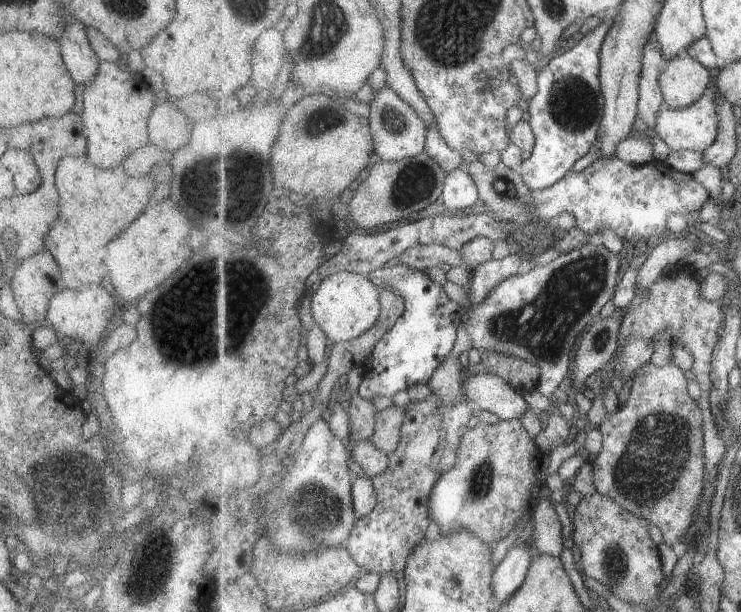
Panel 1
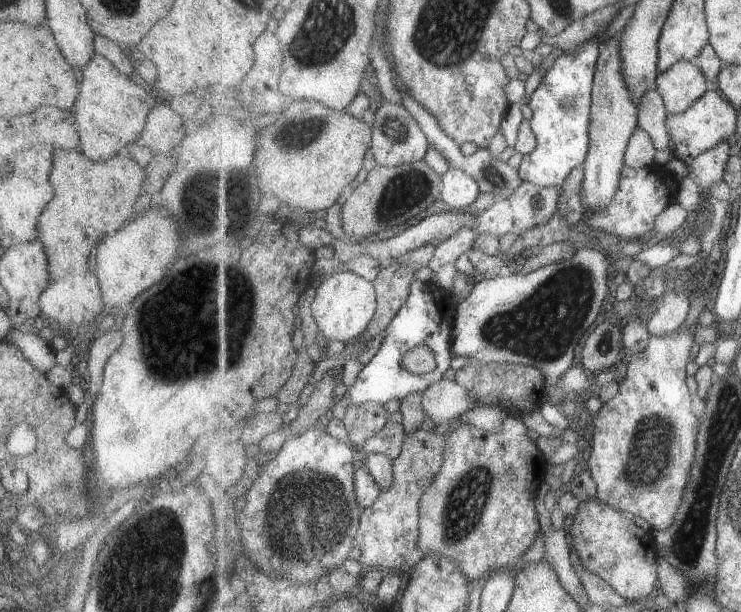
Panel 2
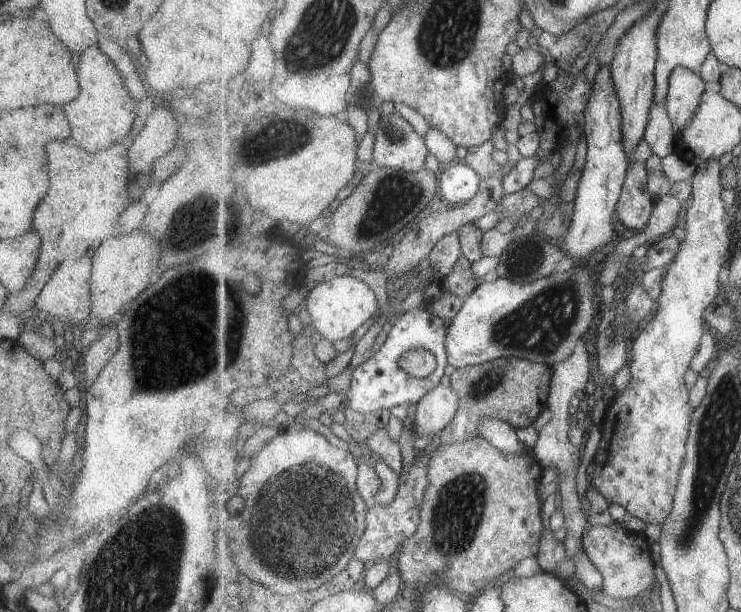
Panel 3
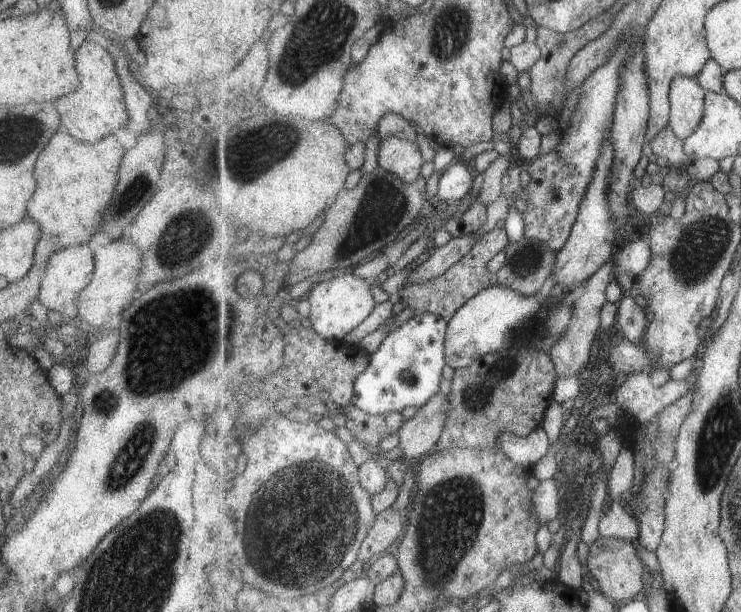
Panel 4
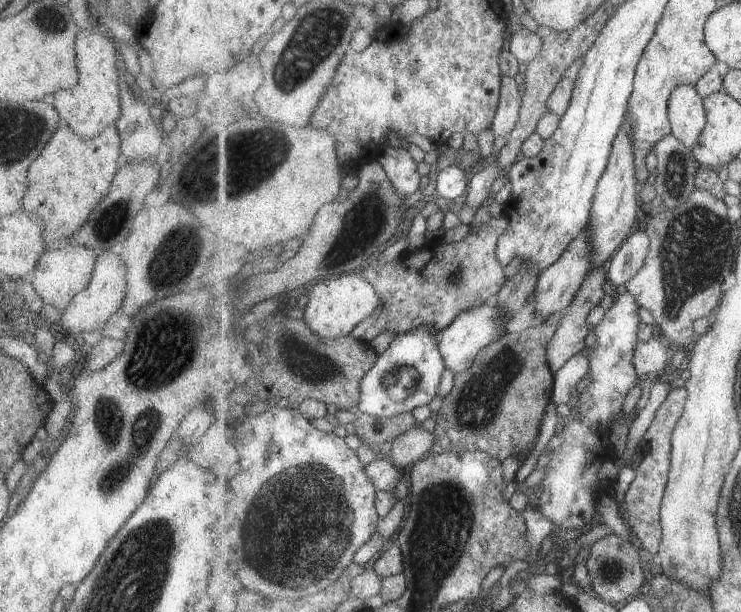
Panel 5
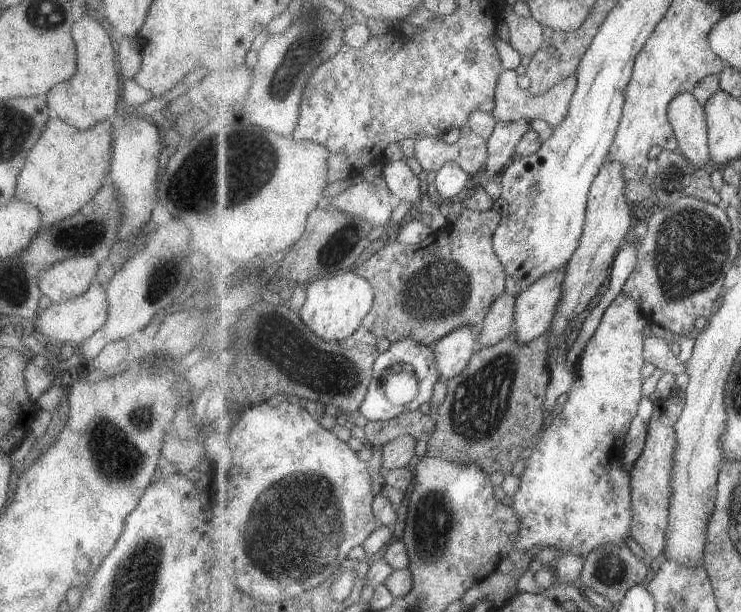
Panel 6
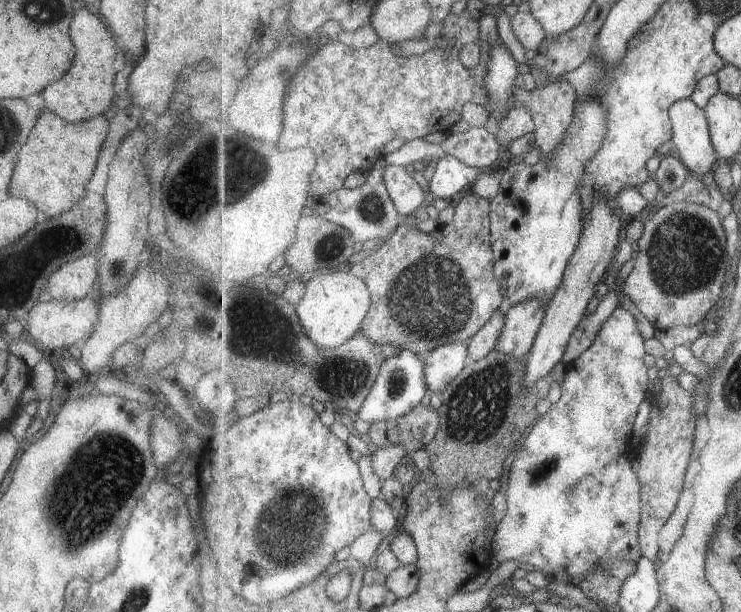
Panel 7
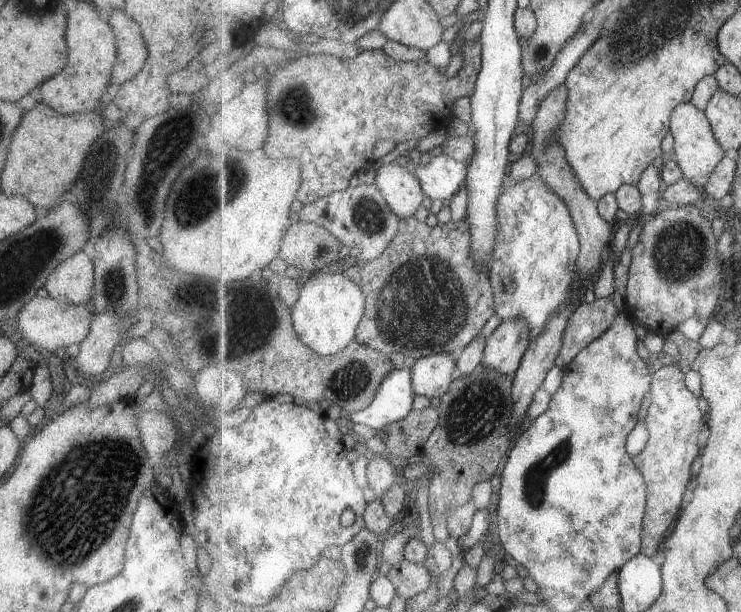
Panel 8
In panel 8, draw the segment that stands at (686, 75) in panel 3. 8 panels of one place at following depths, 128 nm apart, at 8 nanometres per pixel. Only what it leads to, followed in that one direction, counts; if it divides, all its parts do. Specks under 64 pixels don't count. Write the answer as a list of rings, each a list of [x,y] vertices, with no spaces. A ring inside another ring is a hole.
[[[692,102],[681,103],[671,112],[671,136],[674,139],[674,148],[671,156],[683,169],[685,178],[703,190],[709,182],[709,177],[725,158],[725,150],[719,144],[713,132],[711,121],[706,111],[697,108]]]

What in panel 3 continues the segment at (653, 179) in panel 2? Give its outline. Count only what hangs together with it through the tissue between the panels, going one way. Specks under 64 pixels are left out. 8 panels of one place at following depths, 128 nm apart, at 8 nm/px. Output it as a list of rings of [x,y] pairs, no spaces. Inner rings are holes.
[[[630,163],[616,215],[627,228],[643,230],[651,221],[656,201],[647,190],[647,163]]]

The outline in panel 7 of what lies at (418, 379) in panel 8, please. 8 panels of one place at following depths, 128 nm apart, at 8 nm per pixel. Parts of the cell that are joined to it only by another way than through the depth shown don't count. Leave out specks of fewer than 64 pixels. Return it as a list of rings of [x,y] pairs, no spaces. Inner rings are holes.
[[[469,341],[444,344],[425,356],[425,376],[430,393],[440,394],[460,376],[468,364]]]

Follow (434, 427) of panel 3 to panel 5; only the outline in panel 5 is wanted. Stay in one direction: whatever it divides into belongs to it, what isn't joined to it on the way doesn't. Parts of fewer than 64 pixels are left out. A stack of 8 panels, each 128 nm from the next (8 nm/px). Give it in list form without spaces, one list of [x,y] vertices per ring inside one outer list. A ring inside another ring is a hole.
[[[419,424],[391,442],[391,460],[398,468],[412,467],[421,458],[431,454],[435,444],[436,433],[423,430]]]

